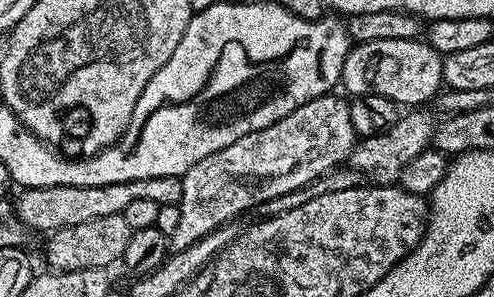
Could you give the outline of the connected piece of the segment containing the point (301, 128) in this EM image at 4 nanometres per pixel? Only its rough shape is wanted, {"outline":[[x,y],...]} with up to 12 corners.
{"outline":[[316,97],[181,178],[174,250],[353,152],[349,101]]}

